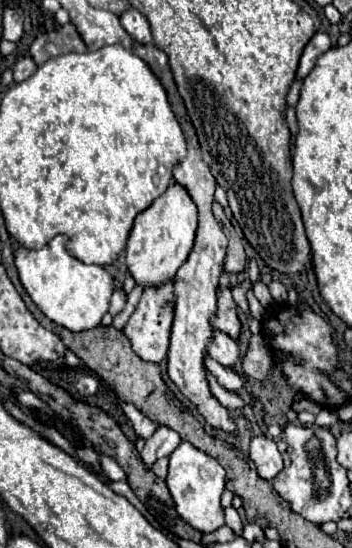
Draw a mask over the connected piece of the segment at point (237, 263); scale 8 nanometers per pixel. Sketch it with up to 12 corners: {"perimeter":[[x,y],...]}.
{"perimeter":[[213,203],[213,215],[229,239],[225,271],[245,269],[245,249],[223,207]]}

